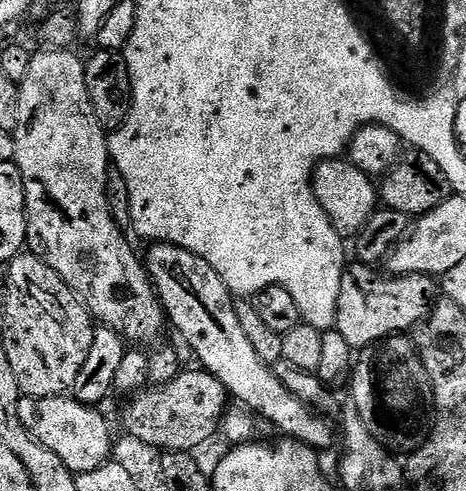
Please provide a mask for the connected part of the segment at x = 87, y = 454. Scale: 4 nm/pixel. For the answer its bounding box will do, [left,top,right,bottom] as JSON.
[18,394,112,475]

